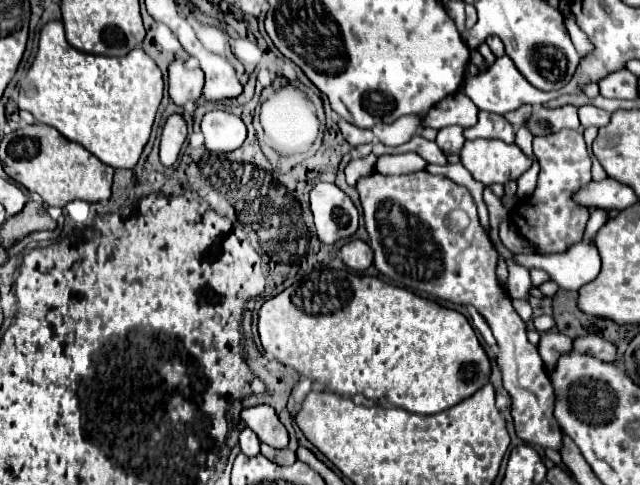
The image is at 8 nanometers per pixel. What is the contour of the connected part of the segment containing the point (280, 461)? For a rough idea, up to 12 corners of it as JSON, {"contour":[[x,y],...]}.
{"contour":[[261,445],[269,461],[277,465],[291,465],[297,461],[296,453],[289,448],[273,449]]}

